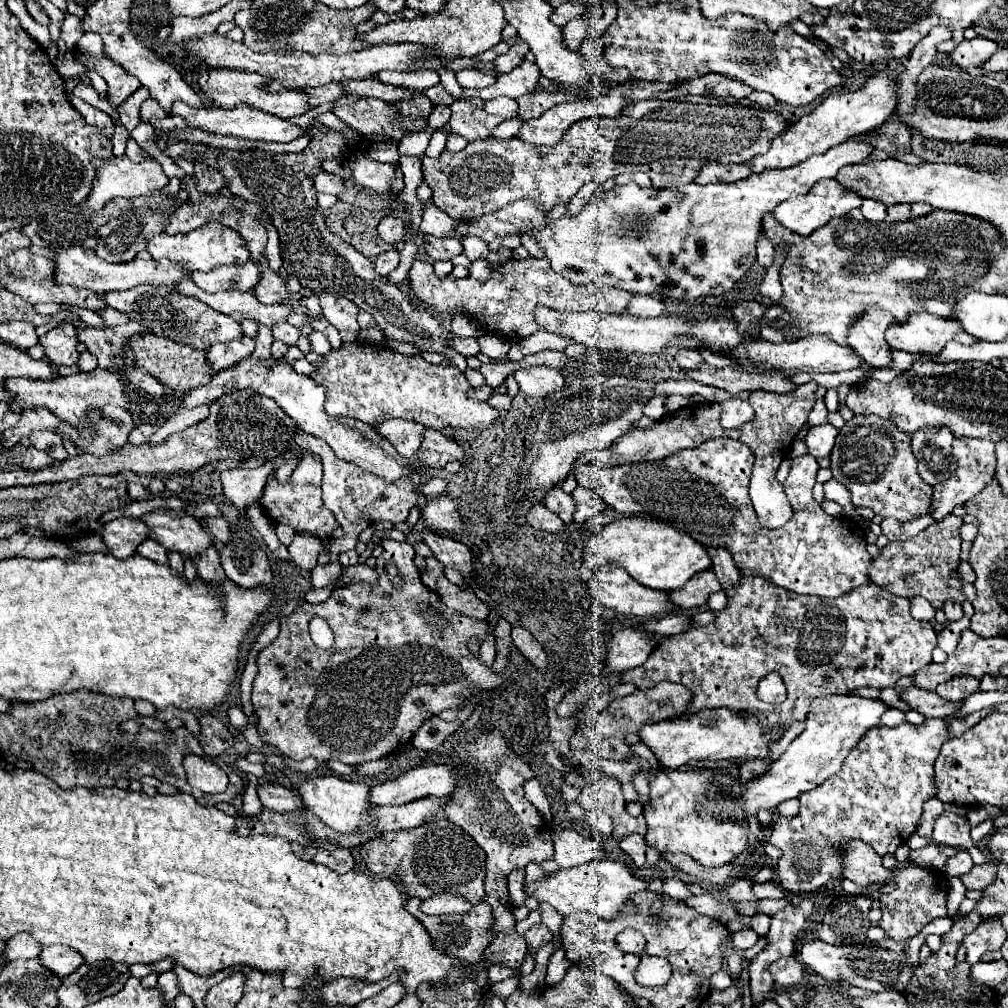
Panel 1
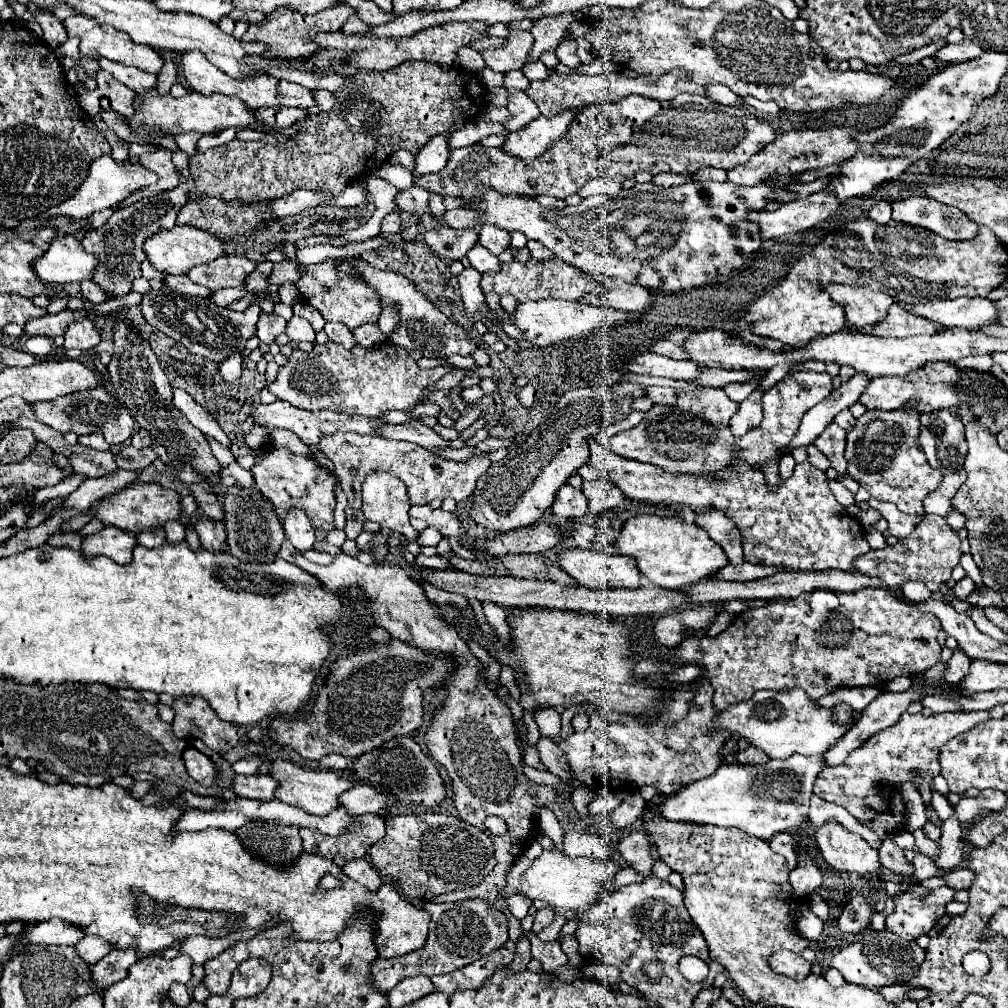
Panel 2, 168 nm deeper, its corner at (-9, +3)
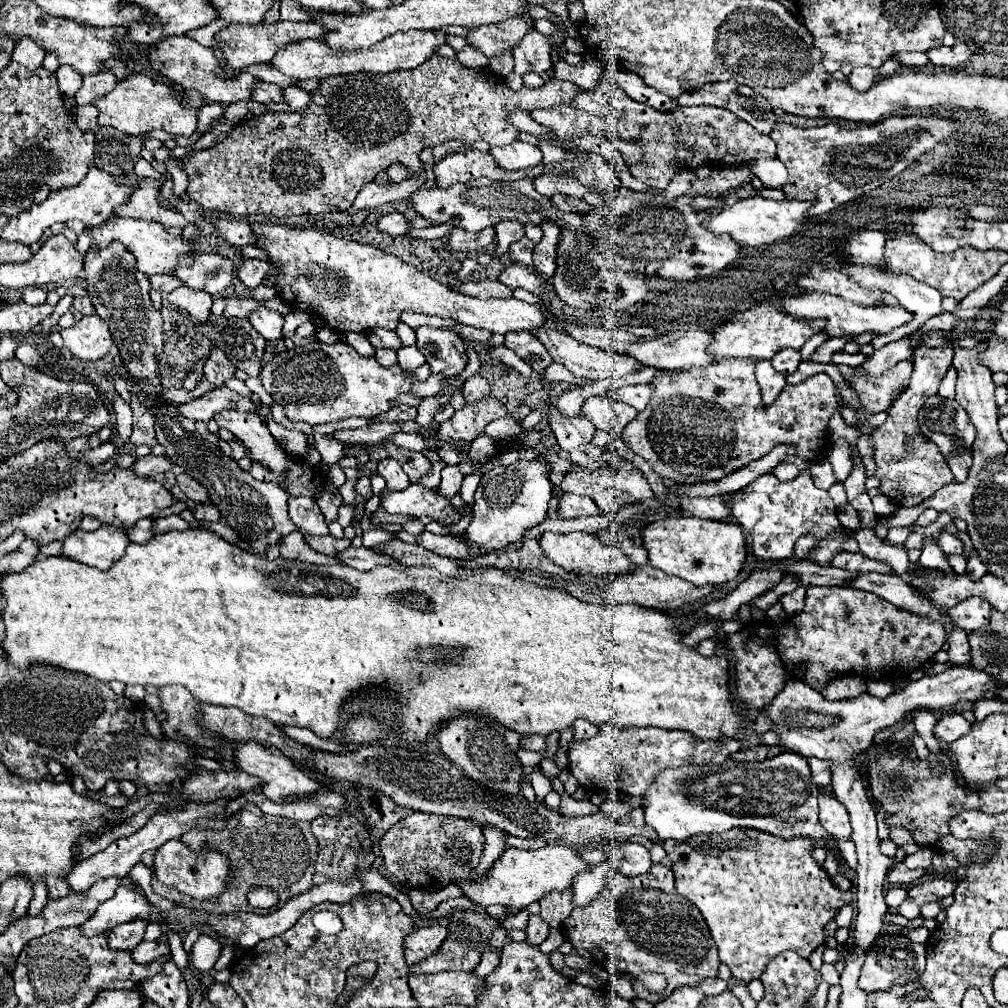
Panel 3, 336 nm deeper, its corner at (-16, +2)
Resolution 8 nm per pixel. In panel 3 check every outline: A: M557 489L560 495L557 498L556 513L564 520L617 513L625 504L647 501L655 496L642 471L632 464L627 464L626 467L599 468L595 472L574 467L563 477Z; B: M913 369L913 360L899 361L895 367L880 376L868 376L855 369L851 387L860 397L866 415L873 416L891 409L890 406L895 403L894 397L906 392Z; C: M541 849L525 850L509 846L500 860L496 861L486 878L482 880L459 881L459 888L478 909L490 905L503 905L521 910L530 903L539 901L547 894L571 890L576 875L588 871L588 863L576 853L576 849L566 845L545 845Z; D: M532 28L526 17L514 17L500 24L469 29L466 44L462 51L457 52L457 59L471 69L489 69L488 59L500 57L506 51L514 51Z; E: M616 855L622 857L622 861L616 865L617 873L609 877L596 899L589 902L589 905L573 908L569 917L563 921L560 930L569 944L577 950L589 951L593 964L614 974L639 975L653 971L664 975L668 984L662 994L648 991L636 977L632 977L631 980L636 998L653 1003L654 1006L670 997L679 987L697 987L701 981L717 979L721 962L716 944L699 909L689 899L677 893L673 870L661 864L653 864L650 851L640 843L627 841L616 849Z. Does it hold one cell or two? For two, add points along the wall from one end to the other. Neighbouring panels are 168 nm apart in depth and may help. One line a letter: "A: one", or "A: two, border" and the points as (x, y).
A: two, border (560, 493), (568, 492), (587, 496), (601, 513)
B: one
C: one
D: two, border (466, 43), (475, 46), (488, 58)
E: two, border (652, 863), (650, 868), (642, 875), (627, 876), (617, 872)

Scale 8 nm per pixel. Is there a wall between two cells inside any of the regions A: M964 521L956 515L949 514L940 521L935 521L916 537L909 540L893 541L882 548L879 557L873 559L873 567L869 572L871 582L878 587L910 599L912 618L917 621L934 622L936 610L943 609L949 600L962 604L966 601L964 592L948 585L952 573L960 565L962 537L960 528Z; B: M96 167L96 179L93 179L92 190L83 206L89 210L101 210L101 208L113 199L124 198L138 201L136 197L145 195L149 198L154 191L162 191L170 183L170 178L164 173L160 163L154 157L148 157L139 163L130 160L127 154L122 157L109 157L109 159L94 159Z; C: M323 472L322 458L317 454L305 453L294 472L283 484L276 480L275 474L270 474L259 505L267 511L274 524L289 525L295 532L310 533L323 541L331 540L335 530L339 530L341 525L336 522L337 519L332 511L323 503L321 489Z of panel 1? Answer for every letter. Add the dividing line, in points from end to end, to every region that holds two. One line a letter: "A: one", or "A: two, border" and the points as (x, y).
A: two, border (910, 599), (913, 596), (919, 595), (936, 609)
B: one
C: one

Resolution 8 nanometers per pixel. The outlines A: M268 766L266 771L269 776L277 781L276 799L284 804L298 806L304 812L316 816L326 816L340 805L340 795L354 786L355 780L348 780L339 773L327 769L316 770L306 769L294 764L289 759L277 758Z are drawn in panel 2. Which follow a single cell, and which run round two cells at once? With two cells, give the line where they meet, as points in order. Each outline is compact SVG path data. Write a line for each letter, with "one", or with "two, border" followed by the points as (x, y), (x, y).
A: one

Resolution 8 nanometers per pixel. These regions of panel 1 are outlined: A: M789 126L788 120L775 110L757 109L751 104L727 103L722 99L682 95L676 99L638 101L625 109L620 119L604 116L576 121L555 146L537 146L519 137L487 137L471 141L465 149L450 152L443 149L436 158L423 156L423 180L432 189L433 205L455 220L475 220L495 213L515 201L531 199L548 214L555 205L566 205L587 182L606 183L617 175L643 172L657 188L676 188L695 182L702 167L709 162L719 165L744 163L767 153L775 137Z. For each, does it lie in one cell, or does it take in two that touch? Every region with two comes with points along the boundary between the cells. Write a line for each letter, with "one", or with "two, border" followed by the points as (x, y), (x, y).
A: one

